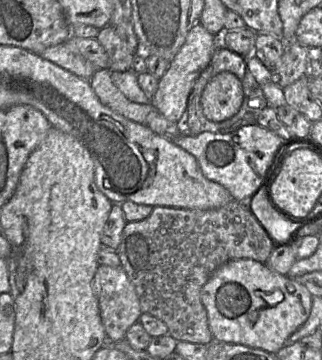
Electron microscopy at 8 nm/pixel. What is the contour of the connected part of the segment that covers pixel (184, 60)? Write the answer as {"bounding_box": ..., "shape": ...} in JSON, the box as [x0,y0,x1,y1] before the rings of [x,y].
{"bounding_box":[150,24,219,122],"shape":[[[196,24],[188,33],[181,49],[171,60],[165,74],[159,79],[155,93],[150,97],[150,103],[166,119],[177,122],[185,113],[190,92],[202,71],[210,63],[219,39],[208,32],[201,24]]]}

